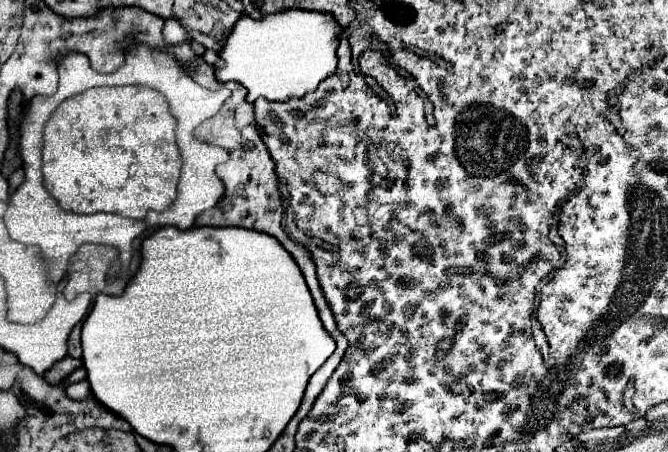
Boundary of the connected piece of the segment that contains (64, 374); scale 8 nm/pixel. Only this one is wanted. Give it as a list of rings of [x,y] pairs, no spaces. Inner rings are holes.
[[[65,357],[65,359],[63,359],[63,361],[59,361],[51,371],[47,371],[47,373],[45,373],[45,379],[47,379],[47,381],[51,379],[51,383],[59,383],[59,381],[67,379],[67,377],[69,377],[75,369],[79,369],[79,367],[83,367],[81,359]]]

